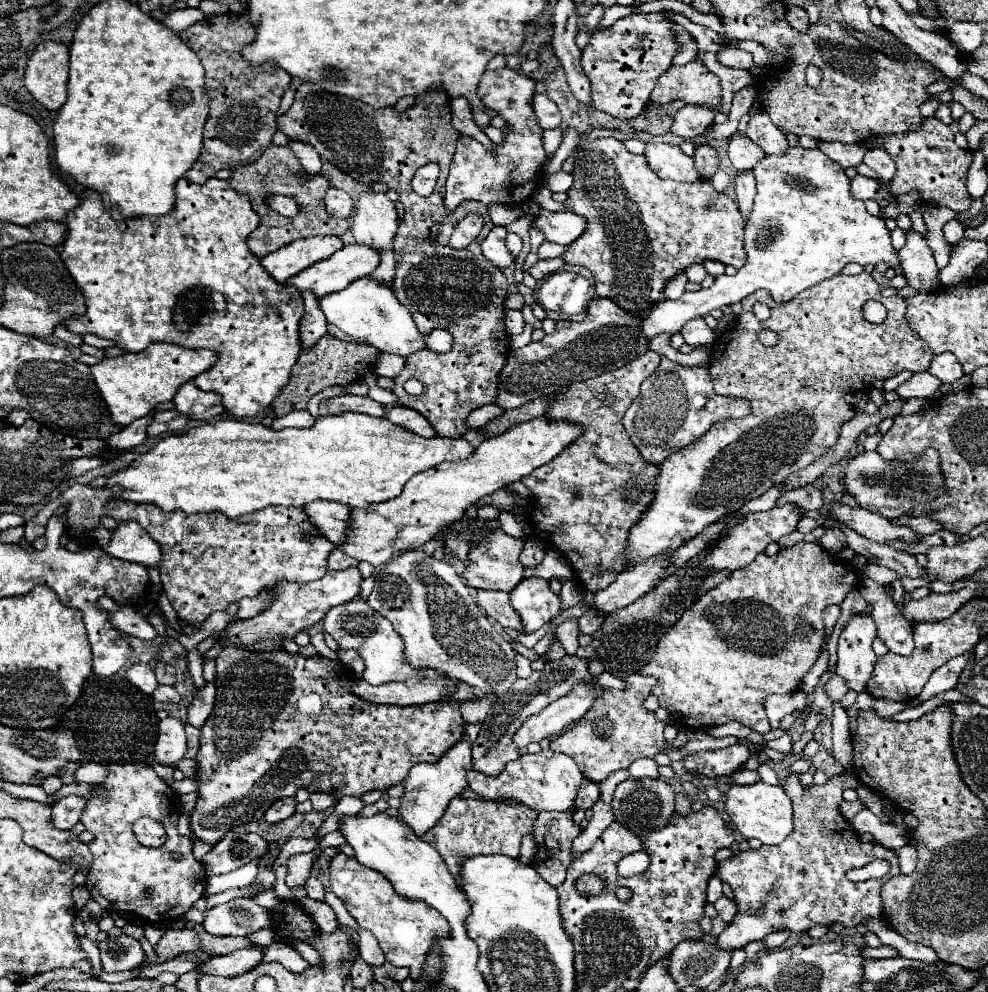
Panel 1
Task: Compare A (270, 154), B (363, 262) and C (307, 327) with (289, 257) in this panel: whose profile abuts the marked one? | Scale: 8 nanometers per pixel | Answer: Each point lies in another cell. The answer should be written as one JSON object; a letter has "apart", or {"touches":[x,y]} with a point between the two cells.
{"A":{"touches":[299,239]},"B":{"touches":[314,263]},"C":"apart"}

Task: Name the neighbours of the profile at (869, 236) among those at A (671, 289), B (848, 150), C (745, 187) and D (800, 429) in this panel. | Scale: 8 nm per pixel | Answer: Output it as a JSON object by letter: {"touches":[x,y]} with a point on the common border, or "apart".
{"A":{"touches":[676,298]},"B":{"touches":[830,158]},"C":{"touches":[753,197]},"D":{"touches":[793,295]}}

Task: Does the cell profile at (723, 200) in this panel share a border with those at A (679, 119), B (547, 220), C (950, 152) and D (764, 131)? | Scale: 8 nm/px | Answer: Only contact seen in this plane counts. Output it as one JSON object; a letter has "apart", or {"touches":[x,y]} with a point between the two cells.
{"A":"apart","B":{"touches":[584,228]},"C":"apart","D":"apart"}

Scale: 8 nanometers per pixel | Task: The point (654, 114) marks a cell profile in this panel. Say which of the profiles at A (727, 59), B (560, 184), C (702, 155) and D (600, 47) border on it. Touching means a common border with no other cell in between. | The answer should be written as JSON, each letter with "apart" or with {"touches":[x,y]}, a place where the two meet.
{"A":"apart","B":"apart","C":"apart","D":{"touches":[639,113]}}

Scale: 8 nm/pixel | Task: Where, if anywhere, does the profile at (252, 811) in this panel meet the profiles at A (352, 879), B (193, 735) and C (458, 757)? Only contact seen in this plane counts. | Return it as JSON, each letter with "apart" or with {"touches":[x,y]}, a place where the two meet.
{"A":"apart","B":{"touches":[199,743]},"C":{"touches":[432,762]}}

